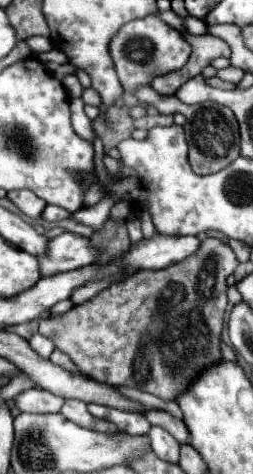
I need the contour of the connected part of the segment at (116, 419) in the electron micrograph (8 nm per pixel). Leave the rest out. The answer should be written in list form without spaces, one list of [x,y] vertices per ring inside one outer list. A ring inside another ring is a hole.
[[[89,403],[87,409],[89,409],[89,413],[91,413],[93,417],[107,419],[107,421],[115,423],[121,431],[131,433],[131,435],[147,435],[149,429],[151,429],[151,423],[149,423],[143,415],[125,413],[125,411],[117,411],[117,409],[107,409],[107,407],[95,405],[95,403]]]

